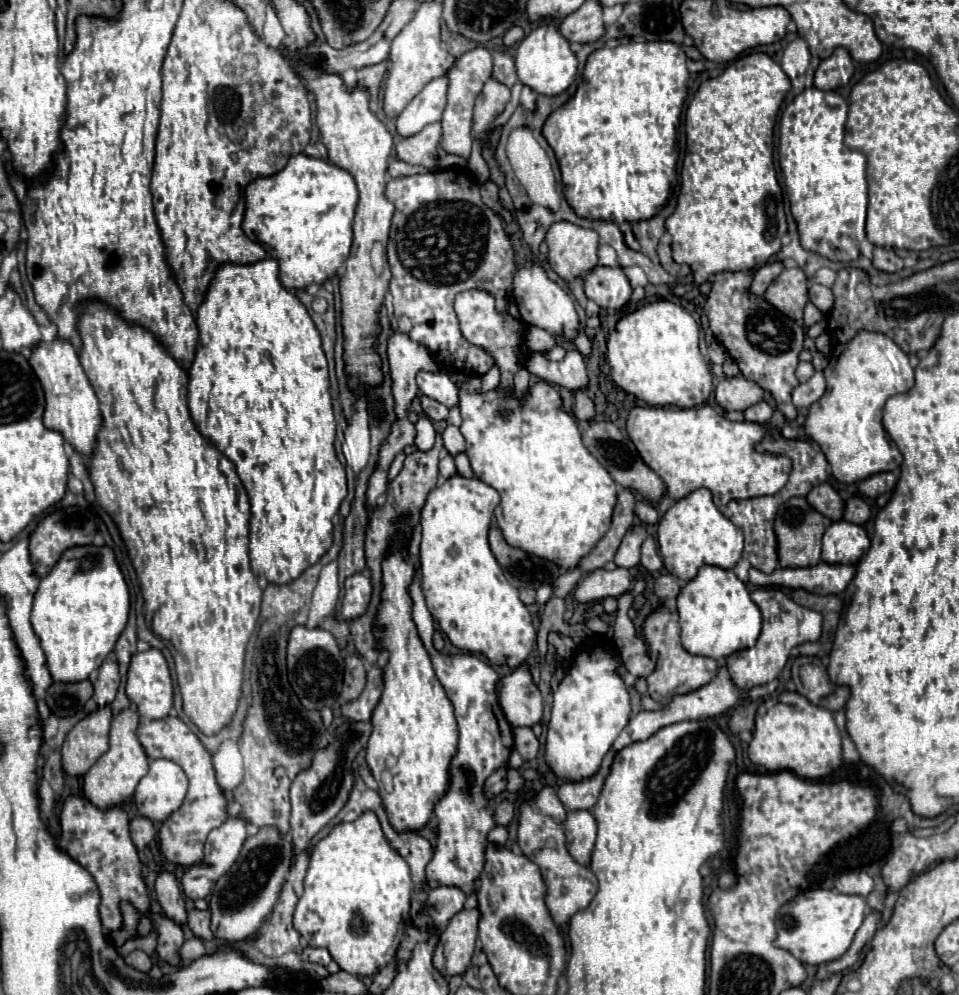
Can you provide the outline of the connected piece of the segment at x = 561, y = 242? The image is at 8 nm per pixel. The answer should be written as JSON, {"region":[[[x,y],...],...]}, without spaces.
{"region":[[[556,222],[548,228],[548,264],[566,282],[586,274],[598,264],[598,234],[572,222]]]}

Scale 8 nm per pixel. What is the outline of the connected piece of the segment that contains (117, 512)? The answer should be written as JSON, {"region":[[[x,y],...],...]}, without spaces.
{"region":[[[90,302],[80,310],[80,322],[78,322],[78,332],[82,334],[84,346],[80,350],[80,364],[96,392],[96,398],[100,398],[100,410],[102,410],[102,430],[98,434],[98,442],[92,454],[92,470],[90,470],[90,480],[96,490],[96,500],[98,504],[110,514],[110,518],[116,522],[120,536],[128,548],[128,556],[132,560],[132,566],[136,570],[140,590],[144,596],[144,618],[146,626],[160,636],[174,658],[176,664],[176,676],[178,676],[178,688],[182,694],[182,710],[184,714],[198,726],[198,730],[206,736],[218,734],[222,728],[226,728],[238,708],[238,700],[242,696],[242,678],[244,678],[244,656],[246,656],[246,646],[248,640],[256,628],[258,616],[260,616],[260,600],[262,600],[262,590],[258,586],[256,576],[252,574],[250,568],[250,558],[248,558],[248,528],[250,528],[250,504],[246,490],[236,474],[234,464],[220,454],[194,426],[190,412],[188,412],[188,376],[186,372],[178,366],[174,358],[168,356],[168,352],[162,348],[162,344],[144,328],[140,326],[130,326],[124,322],[108,304],[102,302]]]}

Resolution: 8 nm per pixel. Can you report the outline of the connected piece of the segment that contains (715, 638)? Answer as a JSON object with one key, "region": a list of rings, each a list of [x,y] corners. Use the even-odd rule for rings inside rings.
{"region":[[[702,566],[694,580],[690,580],[678,594],[678,616],[682,628],[682,646],[708,658],[726,658],[740,648],[752,648],[760,636],[762,616],[752,602],[746,586],[732,570],[718,566]]]}

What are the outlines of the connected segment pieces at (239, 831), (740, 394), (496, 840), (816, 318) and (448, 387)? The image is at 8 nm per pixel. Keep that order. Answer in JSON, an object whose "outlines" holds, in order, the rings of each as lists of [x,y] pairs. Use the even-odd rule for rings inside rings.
{"outlines":[[[[230,818],[220,828],[212,830],[208,834],[208,840],[204,844],[204,860],[200,864],[194,864],[192,868],[186,868],[184,874],[182,874],[182,880],[180,880],[182,890],[188,898],[192,898],[192,900],[206,898],[210,894],[212,886],[216,884],[216,880],[220,876],[224,876],[224,872],[228,872],[228,868],[232,868],[232,864],[236,862],[236,858],[240,854],[240,848],[246,840],[246,828],[248,828],[248,824],[242,818]]],[[[734,376],[734,378],[722,378],[716,384],[714,394],[716,394],[716,402],[724,410],[746,410],[752,404],[764,400],[766,390],[752,380]]],[[[496,826],[496,828],[492,828],[492,832],[488,832],[488,842],[492,842],[492,844],[504,846],[506,838],[508,838],[508,832],[504,826]]],[[[808,302],[806,304],[806,308],[804,308],[804,326],[808,328],[808,326],[812,326],[812,324],[816,324],[816,322],[820,322],[824,318],[824,314],[812,304],[812,302]]],[[[418,372],[416,384],[420,394],[426,394],[428,398],[434,398],[448,408],[458,404],[458,388],[446,374],[430,374],[430,372]]]]}

